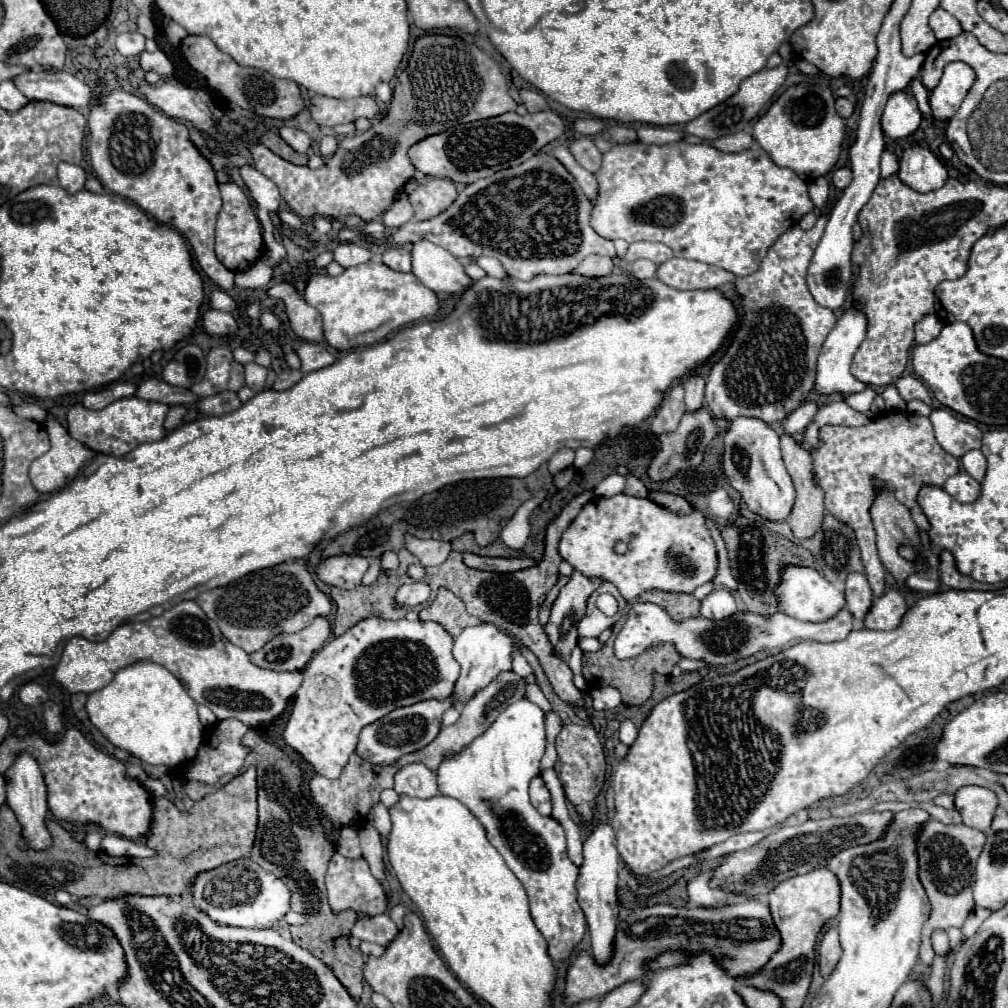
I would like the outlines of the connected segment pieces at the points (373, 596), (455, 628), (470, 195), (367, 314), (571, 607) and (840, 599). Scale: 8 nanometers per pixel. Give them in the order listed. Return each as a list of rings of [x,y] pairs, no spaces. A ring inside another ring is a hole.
[[[402,549],[398,555],[400,555],[400,569],[398,571],[382,571],[380,577],[376,579],[376,583],[372,583],[368,587],[366,585],[358,585],[358,587],[354,587],[350,591],[332,587],[330,597],[336,603],[336,617],[334,617],[334,629],[332,631],[334,631],[336,637],[342,635],[342,633],[346,633],[350,627],[354,627],[362,619],[368,619],[368,617],[382,617],[382,619],[386,619],[386,603],[392,603],[394,601],[394,595],[396,595],[396,591],[398,591],[398,587],[402,583],[410,583],[412,581],[406,575],[406,569],[412,563],[418,563],[418,559],[414,555],[410,555],[406,549]]]
[[[440,589],[436,599],[428,607],[422,607],[418,615],[422,621],[442,623],[442,627],[446,627],[446,631],[450,631],[452,637],[458,637],[464,627],[480,623],[472,615],[468,615],[464,603],[452,591],[446,589]]]
[[[538,153],[522,165],[502,169],[492,177],[480,179],[472,185],[466,185],[458,199],[438,217],[428,221],[408,221],[394,233],[394,243],[414,243],[414,239],[430,239],[442,249],[450,251],[454,257],[496,257],[502,261],[506,273],[514,279],[530,281],[534,275],[564,275],[572,273],[580,261],[592,253],[616,257],[614,243],[602,239],[588,223],[590,219],[590,199],[578,187],[576,179],[548,153]]]
[[[382,261],[348,267],[338,277],[330,277],[328,273],[312,275],[304,287],[304,301],[320,311],[326,343],[338,351],[378,343],[392,329],[430,319],[438,313],[438,297],[428,287],[418,283],[412,273],[390,271]]]
[[[572,573],[572,575],[574,577],[570,577],[570,581],[560,589],[560,595],[556,597],[550,611],[550,619],[544,627],[552,649],[560,657],[568,657],[572,653],[578,641],[576,625],[586,611],[586,599],[604,581],[604,579],[584,577],[582,573]]]
[[[782,565],[780,583],[774,587],[772,593],[778,601],[780,611],[800,621],[830,619],[830,615],[836,615],[846,605],[844,593],[840,589],[836,589],[828,579],[824,579],[822,573],[818,573],[814,567],[804,565]]]

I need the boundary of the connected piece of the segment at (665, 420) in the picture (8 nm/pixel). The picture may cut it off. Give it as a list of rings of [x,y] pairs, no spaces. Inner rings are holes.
[[[674,385],[666,391],[654,419],[652,419],[652,431],[656,435],[674,431],[682,419],[682,415],[686,413],[684,407],[684,387],[682,385]]]

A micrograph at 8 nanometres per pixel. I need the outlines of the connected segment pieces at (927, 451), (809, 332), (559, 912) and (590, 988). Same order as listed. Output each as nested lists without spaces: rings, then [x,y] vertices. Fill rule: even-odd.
[[[890,411],[900,413],[902,417],[890,419],[890,415],[876,419],[862,427],[842,427],[842,425],[824,425],[820,429],[820,447],[814,451],[814,475],[816,483],[824,491],[824,509],[832,513],[836,519],[850,523],[858,537],[858,547],[862,551],[862,563],[866,567],[866,577],[872,587],[874,597],[884,593],[884,575],[886,569],[878,559],[878,551],[874,547],[874,525],[870,523],[870,503],[874,501],[874,479],[882,479],[890,483],[890,489],[902,503],[906,503],[912,511],[914,523],[926,531],[930,527],[922,511],[918,511],[916,495],[922,483],[942,487],[950,475],[960,471],[958,459],[946,453],[932,431],[932,423],[928,417],[920,417],[908,411]]]
[[[828,213],[820,215],[816,225],[808,231],[800,229],[800,225],[790,227],[770,249],[764,261],[760,263],[758,271],[754,271],[748,277],[736,277],[734,289],[742,297],[742,317],[740,325],[736,327],[724,355],[720,361],[716,361],[710,369],[708,381],[706,381],[706,405],[712,411],[714,417],[722,419],[734,419],[738,415],[746,417],[758,417],[770,425],[780,423],[790,415],[794,409],[798,409],[808,393],[814,389],[816,379],[816,359],[820,353],[820,347],[826,339],[826,335],[836,325],[834,311],[820,307],[814,297],[810,295],[806,287],[806,271],[810,265],[810,259],[814,255],[814,249],[824,233],[828,221]]]
[[[522,699],[500,713],[498,719],[462,751],[442,759],[438,767],[438,789],[442,795],[464,803],[482,823],[488,841],[524,885],[532,921],[548,943],[548,955],[554,961],[564,961],[582,941],[586,919],[576,901],[574,883],[578,867],[574,867],[566,855],[564,829],[554,817],[540,815],[528,799],[528,783],[540,773],[544,747],[544,713],[538,705]]]
[[[746,899],[718,909],[702,909],[694,905],[692,907],[654,905],[654,907],[636,909],[618,923],[612,959],[606,965],[598,965],[594,957],[586,951],[580,951],[576,955],[566,973],[566,987],[562,1001],[566,1005],[572,1005],[586,999],[598,999],[626,981],[638,981],[642,979],[642,963],[668,949],[682,947],[686,951],[714,951],[722,967],[732,977],[742,979],[762,971],[762,967],[780,949],[780,945],[782,939],[772,921],[770,907],[766,901],[760,899]]]

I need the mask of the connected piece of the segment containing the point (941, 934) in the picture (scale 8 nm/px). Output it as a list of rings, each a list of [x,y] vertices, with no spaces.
[[[936,929],[936,931],[932,933],[930,941],[932,941],[932,949],[934,949],[936,955],[940,955],[940,957],[942,957],[942,955],[948,955],[948,951],[950,951],[950,941],[948,941],[948,935],[946,935],[944,929]]]

